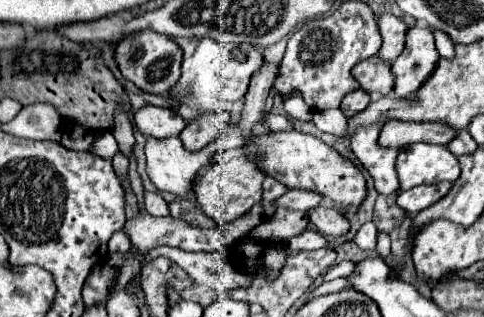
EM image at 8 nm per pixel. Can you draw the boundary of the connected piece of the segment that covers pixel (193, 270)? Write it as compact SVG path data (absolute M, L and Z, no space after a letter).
M158 246L145 255L144 261L149 263L153 259L166 256L174 259L198 285L220 293L222 289L240 289L250 287L252 277L236 271L230 263L228 253L192 253L169 246Z

